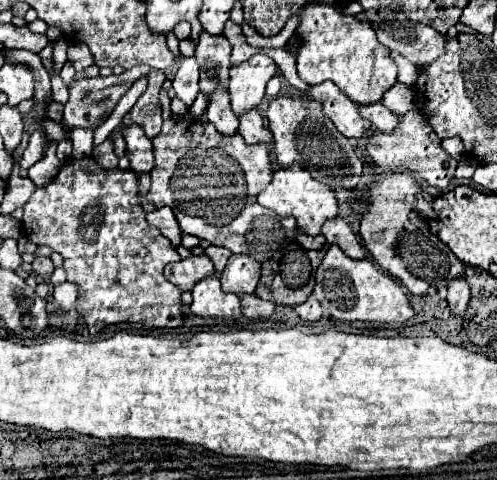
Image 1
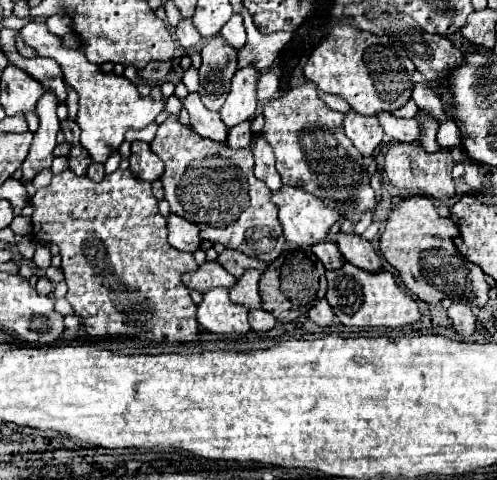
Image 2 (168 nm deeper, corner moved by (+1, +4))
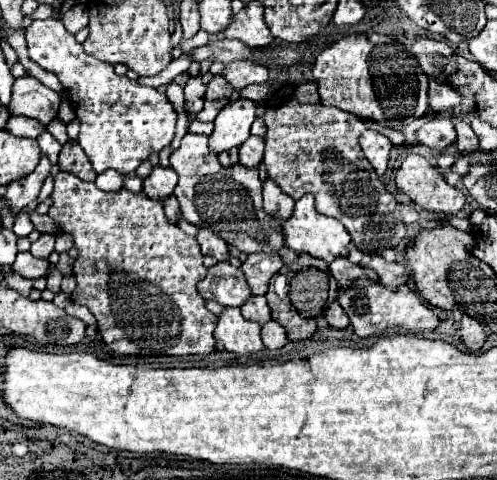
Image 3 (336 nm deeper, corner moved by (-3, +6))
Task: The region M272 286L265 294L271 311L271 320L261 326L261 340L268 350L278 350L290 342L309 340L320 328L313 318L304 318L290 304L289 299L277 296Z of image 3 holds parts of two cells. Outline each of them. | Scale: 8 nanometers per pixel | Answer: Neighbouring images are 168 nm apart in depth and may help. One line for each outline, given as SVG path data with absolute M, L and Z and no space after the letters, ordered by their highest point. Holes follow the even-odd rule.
M272 286L265 294L267 304L270 307L271 319L279 322L287 334L290 342L309 340L318 334L320 328L313 318L304 318L298 314L298 310L290 304L289 299L281 299L277 296Z
M272 319L261 326L261 340L263 340L264 346L272 351L286 346L286 342L288 342L284 327Z

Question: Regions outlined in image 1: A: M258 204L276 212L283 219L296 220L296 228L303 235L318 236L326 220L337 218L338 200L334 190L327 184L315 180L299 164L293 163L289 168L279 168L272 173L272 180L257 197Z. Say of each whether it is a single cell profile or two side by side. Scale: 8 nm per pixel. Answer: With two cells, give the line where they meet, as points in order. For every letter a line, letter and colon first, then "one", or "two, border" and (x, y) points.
A: one

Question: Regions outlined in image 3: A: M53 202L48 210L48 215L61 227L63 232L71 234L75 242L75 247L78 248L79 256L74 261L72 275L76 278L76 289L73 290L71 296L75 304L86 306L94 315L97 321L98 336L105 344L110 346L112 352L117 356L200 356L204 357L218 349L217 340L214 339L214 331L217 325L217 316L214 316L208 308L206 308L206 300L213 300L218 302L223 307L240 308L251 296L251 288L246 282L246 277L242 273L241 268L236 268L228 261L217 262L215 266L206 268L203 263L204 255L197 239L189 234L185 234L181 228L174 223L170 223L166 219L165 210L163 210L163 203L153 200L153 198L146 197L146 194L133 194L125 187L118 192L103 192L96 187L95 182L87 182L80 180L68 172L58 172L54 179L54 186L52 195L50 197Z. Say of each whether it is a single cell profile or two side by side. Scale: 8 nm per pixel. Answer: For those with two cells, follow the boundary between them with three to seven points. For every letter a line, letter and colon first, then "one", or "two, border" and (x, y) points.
A: two, border (207, 269), (206, 275), (197, 284), (198, 293), (205, 301)

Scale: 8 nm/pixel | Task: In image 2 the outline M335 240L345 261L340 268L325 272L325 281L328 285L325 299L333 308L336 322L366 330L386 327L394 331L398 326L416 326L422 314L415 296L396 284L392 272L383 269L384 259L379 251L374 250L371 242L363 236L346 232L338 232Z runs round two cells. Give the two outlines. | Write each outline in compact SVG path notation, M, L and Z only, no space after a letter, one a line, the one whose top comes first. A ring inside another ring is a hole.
M338 232L335 237L336 246L345 261L363 271L376 272L383 269L383 257L374 250L371 242L358 234Z
M344 261L340 268L325 273L325 281L328 285L325 299L333 308L336 322L366 330L386 327L391 331L398 326L408 326L408 324L416 326L419 323L422 314L415 296L396 284L392 272L385 269L367 272Z

